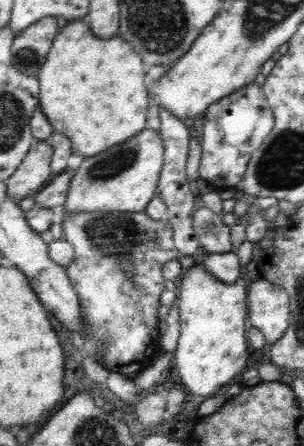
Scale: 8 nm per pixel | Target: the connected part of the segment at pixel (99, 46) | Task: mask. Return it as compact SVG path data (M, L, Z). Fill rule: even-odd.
M78 19L68 24L55 39L54 47L49 53L48 63L40 72L42 84L41 107L50 117L52 125L58 131L68 135L74 143L73 151L78 156L92 158L100 153L131 141L148 130L148 111L154 103L151 88L148 85L146 62L143 54L136 53L134 47L124 39L98 39L99 35L89 21Z

